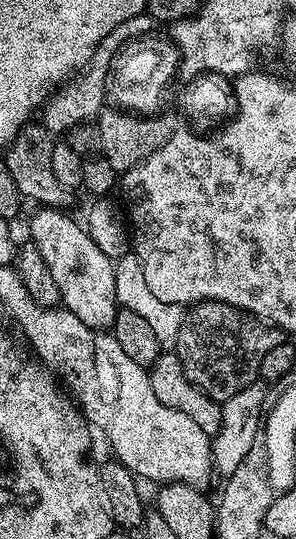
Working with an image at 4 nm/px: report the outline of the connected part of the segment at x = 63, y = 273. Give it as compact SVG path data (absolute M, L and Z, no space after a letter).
M60 209L37 211L40 212L28 223L28 231L32 234L29 235L30 241L38 249L38 253L42 253L46 266L54 276L54 282L58 284L60 303L67 311L74 313L74 317L78 317L82 325L97 329L111 328L118 310L113 260L102 253L79 222L76 224L70 216L64 215L68 213Z

